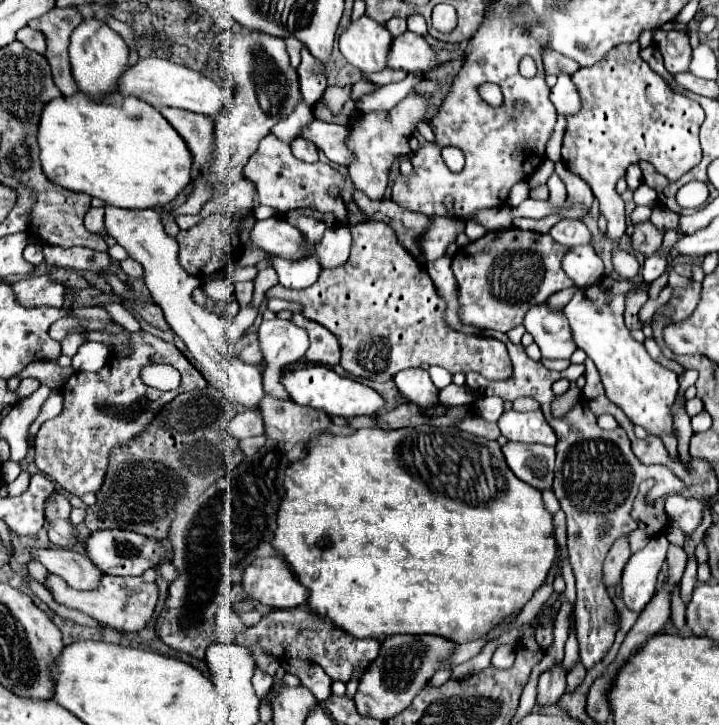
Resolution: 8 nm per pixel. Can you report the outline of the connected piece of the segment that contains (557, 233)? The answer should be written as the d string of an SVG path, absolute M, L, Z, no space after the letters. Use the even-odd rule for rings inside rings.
M563 219L557 225L551 227L549 235L567 247L577 247L577 245L593 245L591 233L585 227L583 221L571 221L571 219Z

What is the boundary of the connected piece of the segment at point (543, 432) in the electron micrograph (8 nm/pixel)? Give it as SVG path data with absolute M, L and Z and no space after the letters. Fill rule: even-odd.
M505 411L499 417L499 429L501 429L501 435L505 435L509 441L541 443L551 447L557 441L551 425L545 421L541 411L533 411L533 413Z

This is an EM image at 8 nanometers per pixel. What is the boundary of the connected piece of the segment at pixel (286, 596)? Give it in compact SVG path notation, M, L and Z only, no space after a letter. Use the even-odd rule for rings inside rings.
M265 557L265 559L257 559L253 561L245 573L243 573L243 585L245 591L259 603L263 605L271 605L273 609L289 609L289 607L297 607L297 605L305 605L309 599L309 591L295 581L297 575L293 571L289 571L289 565L283 563L277 557Z

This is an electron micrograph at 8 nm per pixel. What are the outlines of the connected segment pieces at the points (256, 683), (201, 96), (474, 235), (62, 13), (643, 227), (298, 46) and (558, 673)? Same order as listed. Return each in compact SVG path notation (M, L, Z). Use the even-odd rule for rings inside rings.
M257 667L257 669L255 669L255 675L253 675L253 687L255 687L257 697L263 699L263 697L269 693L271 685L273 685L273 677L271 677L269 673L265 673L263 669Z
M155 57L139 59L135 67L129 67L125 71L125 77L121 77L119 91L125 91L127 95L133 93L135 97L141 97L143 101L155 107L167 105L175 109L193 111L199 115L209 115L209 117L223 113L229 107L229 101L233 101L233 87L219 85L197 71L191 71L183 65L171 63L167 59L155 59Z
M467 221L467 225L465 225L465 235L469 237L469 239L481 239L483 235L487 233L487 229L483 227L483 225L477 225L475 221Z
M73 7L65 9L51 9L39 19L33 19L29 27L41 31L47 39L47 61L53 71L55 85L65 97L71 97L77 93L77 85L71 75L71 63L69 63L69 37L73 27L77 27L83 21L81 13Z
M647 221L647 223L635 225L635 233L631 237L631 247L635 253L649 257L661 247L661 241L663 241L663 231L657 229L651 221Z
M287 37L287 53L291 55L291 65L297 67L301 63L301 49L303 49L303 43L297 41L295 37Z
M561 665L551 671L545 671L539 677L539 687L537 687L537 705L539 707L555 705L563 693L565 693L565 671L561 669Z

